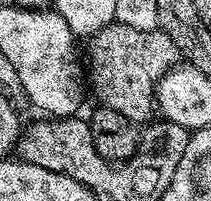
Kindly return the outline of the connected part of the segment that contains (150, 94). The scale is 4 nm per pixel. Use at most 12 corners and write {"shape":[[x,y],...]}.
{"shape":[[114,22],[87,45],[97,104],[147,122],[180,59],[158,28]]}

